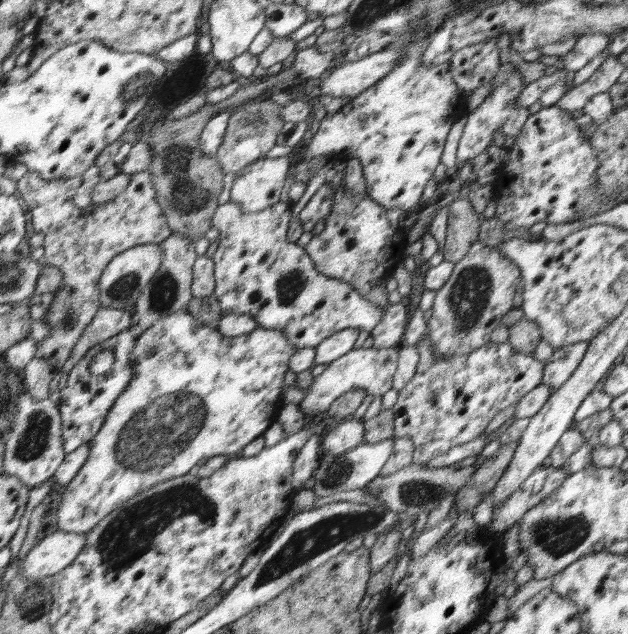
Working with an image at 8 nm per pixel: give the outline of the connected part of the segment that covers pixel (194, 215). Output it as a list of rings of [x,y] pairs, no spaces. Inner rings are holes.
[[[267,77],[257,84],[242,86],[241,89],[235,91],[233,96],[217,104],[209,103],[191,116],[173,121],[172,124],[161,121],[156,129],[152,129],[153,138],[149,144],[156,157],[148,170],[154,176],[157,200],[165,211],[165,215],[169,217],[169,226],[174,231],[188,236],[195,243],[197,240],[205,238],[207,231],[214,227],[213,218],[215,218],[219,208],[217,197],[221,194],[221,181],[225,175],[217,155],[209,156],[204,153],[202,134],[212,118],[217,116],[217,113],[227,110],[233,111],[247,101],[265,94],[265,92],[271,94]]]

